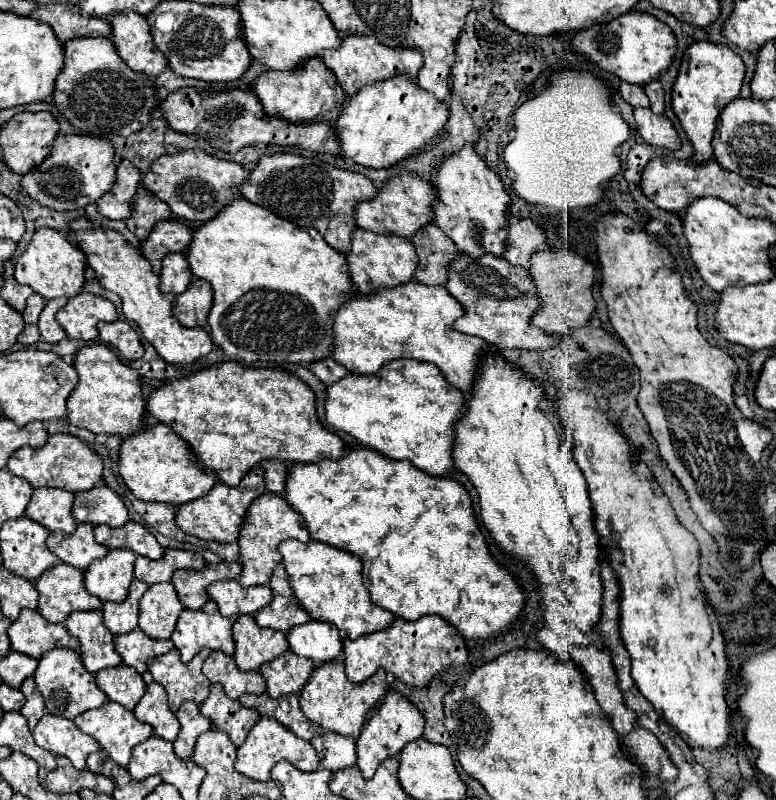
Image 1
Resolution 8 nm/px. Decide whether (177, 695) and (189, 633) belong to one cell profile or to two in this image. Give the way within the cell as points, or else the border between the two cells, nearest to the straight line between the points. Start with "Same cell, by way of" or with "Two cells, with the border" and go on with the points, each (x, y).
Two cells, with the border (173, 647), (178, 649), (180, 660), (185, 663), (190, 662), (200, 650), (210, 649), (211, 651)

